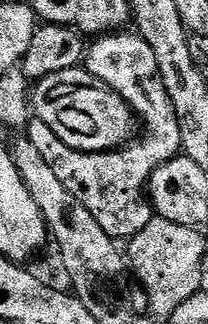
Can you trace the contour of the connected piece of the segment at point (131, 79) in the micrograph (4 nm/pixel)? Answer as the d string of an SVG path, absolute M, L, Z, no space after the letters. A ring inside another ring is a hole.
M109 33L95 39L98 41L93 46L91 43L87 49L84 66L99 79L99 83L120 94L136 113L137 119L150 127L146 136L139 135L125 148L115 148L113 152L77 152L60 142L56 134L50 136L44 121L34 118L28 124L28 135L40 156L59 176L60 182L70 188L77 201L82 202L88 213L96 218L105 234L117 242L130 240L155 217L148 195L150 175L164 162L183 155L181 127L171 92L161 76L160 57L145 39L138 34L128 33ZM76 164L82 164L82 168L78 168L78 176L73 174L74 181L78 180L78 188L71 187L70 180Z

